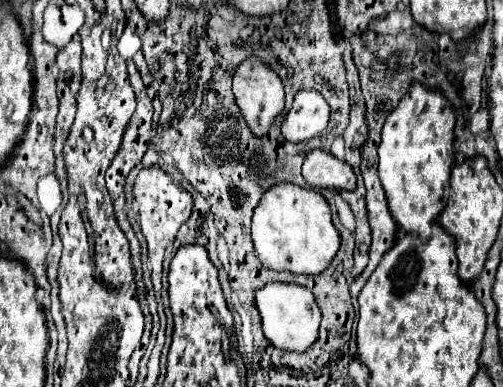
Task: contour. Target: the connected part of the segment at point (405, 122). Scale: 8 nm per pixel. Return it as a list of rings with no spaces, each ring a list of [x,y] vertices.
[[[414,84],[400,100],[398,108],[390,112],[382,128],[378,174],[386,192],[390,216],[402,230],[420,240],[430,238],[432,224],[452,196],[450,170],[454,164],[454,124],[456,114],[450,108],[450,102],[442,98],[442,92]]]

